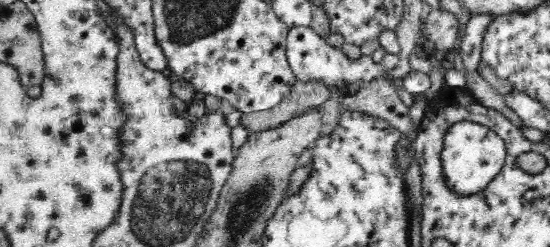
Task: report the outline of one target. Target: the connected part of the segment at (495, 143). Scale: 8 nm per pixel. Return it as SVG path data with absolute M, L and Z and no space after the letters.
M470 118L451 124L443 132L443 148L439 150L445 186L457 196L485 190L502 169L505 154L504 140L491 127Z

